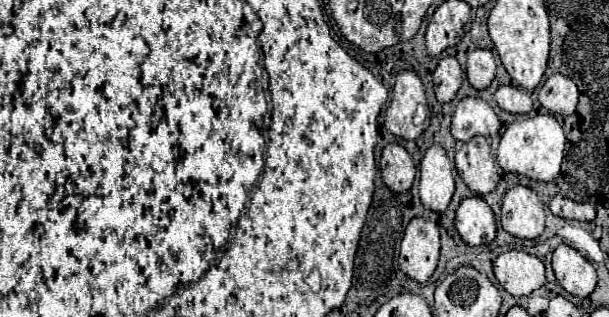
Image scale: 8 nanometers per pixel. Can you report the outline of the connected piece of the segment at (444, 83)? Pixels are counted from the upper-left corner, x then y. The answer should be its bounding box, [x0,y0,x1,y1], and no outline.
[433,57,463,103]

